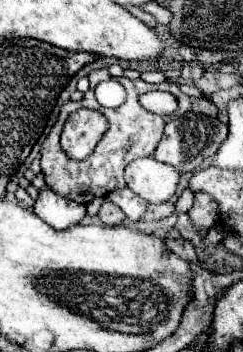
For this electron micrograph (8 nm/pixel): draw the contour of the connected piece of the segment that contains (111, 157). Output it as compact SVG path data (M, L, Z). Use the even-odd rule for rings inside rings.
M99 69L99 71L91 71L89 73L89 91L83 95L81 101L69 101L63 105L61 109L61 115L57 119L57 125L51 129L51 133L47 135L45 143L41 145L41 169L43 169L43 177L47 181L47 185L57 191L59 195L71 199L71 201L77 201L77 203L83 203L87 205L89 201L93 201L95 197L105 197L107 193L111 193L113 189L119 189L119 187L125 187L125 179L123 179L123 169L133 161L133 159L139 159L139 157L149 157L155 149L155 145L159 143L159 137L163 137L163 127L165 123L169 123L175 115L155 115L155 113L149 113L141 107L139 103L139 97L145 93L145 91L169 91L177 97L179 101L179 109L183 109L183 113L187 111L195 111L195 113L203 113L203 115L211 115L211 117L217 117L217 107L207 101L205 97L187 97L181 93L179 85L173 83L173 81L163 81L159 85L151 85L151 83L145 83L143 79L137 79L137 81L131 81L127 77L113 77L107 69ZM107 79L117 79L125 91L127 91L127 101L117 107L117 109L105 109L97 103L95 99L95 85L99 81L107 81ZM79 107L89 107L89 109L99 109L107 119L109 119L109 131L103 135L103 139L97 143L97 149L83 161L73 161L71 157L67 157L67 153L61 149L59 145L59 135L61 135L61 129L65 125L65 119L77 111Z

